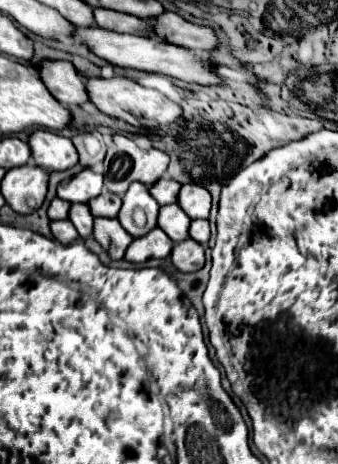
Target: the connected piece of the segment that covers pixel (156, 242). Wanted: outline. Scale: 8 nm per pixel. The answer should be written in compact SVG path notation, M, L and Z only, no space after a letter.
M153 228L149 234L135 238L131 246L127 248L125 260L129 262L147 262L151 258L167 258L171 254L173 242L165 238L165 232L161 228Z

